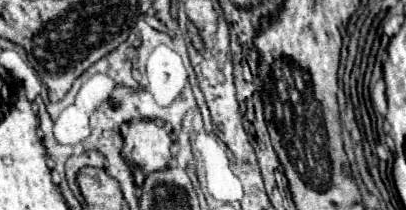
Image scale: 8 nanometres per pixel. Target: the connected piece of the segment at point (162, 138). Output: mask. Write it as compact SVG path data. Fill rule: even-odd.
M137 121L131 123L129 135L125 137L125 145L121 157L129 163L139 165L145 175L153 171L161 171L171 161L171 139L167 131L153 121Z

